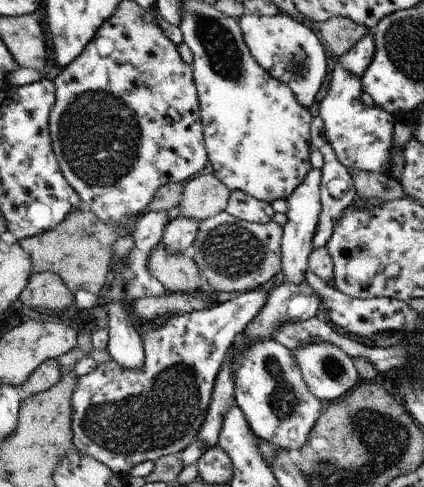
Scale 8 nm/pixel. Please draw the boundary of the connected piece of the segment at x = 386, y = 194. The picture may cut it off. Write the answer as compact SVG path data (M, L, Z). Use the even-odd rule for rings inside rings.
M349 169L357 196L372 201L391 201L406 198L404 187L398 183L389 173L370 173Z

